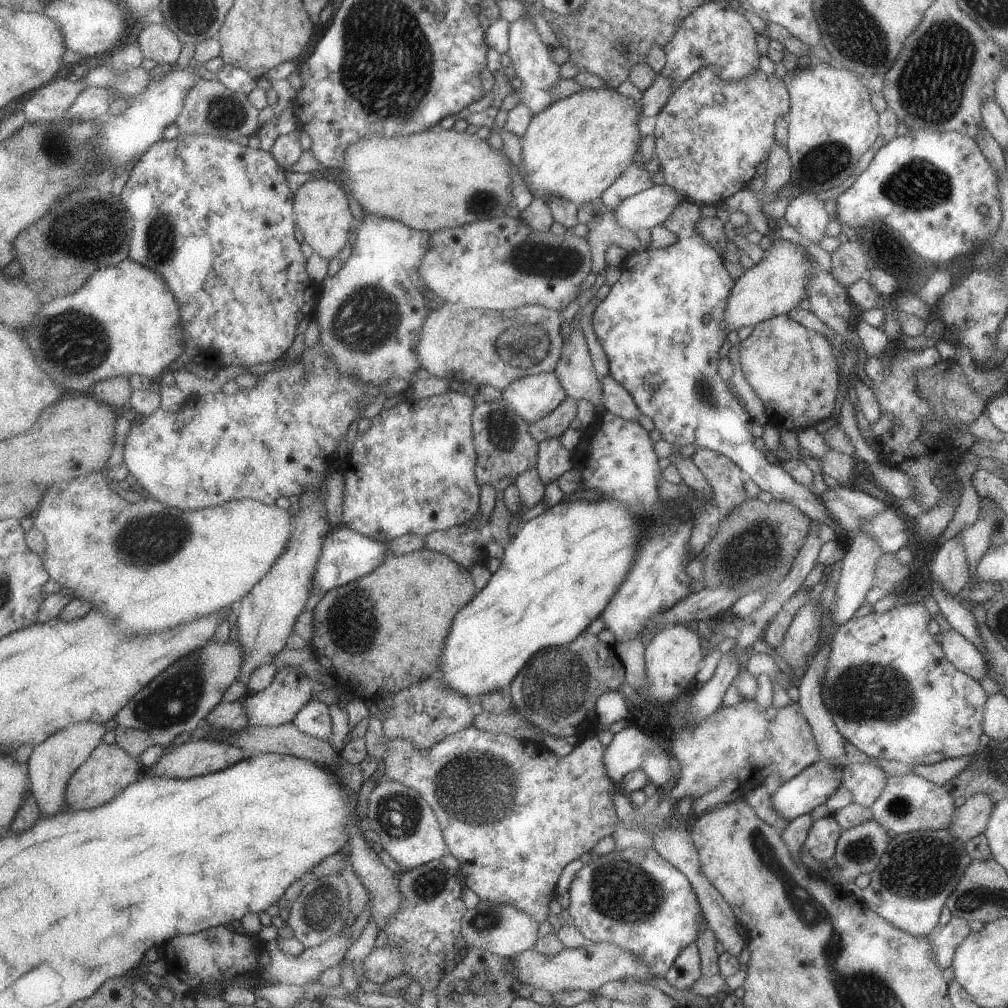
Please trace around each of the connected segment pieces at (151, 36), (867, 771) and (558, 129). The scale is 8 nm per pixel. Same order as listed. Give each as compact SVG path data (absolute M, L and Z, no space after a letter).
M167 22L145 27L139 36L139 43L147 58L155 60L158 64L170 65L176 65L186 45Z
M874 762L846 763L842 769L842 786L853 796L853 802L871 807L884 792L889 775Z
M608 86L594 89L582 89L576 94L558 100L550 108L536 115L530 130L521 137L523 159L527 174L525 182L535 199L548 199L558 196L572 200L579 206L600 200L606 188L610 188L618 176L634 163L634 156L642 147L639 122L644 118L643 111L638 112L636 103Z

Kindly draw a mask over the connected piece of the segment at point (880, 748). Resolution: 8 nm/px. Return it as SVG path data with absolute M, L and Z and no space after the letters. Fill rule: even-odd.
M920 600L920 602L916 602L915 604L906 603L902 606L896 606L884 612L884 614L871 612L866 616L862 616L862 618L847 620L839 625L834 638L832 638L832 650L830 650L830 656L828 657L828 668L826 668L826 674L824 674L824 680L822 680L822 700L824 700L824 704L828 708L828 712L831 714L832 720L834 720L840 734L870 758L903 762L913 767L970 756L975 754L981 747L980 736L983 733L982 720L984 720L984 710L986 710L988 694L980 685L979 680L974 680L974 678L968 676L959 668L956 668L948 660L946 654L944 654L944 650L942 650L942 644L938 643L936 641L936 635L934 636L928 630L930 620L932 620L932 617L926 607L924 607L922 600Z

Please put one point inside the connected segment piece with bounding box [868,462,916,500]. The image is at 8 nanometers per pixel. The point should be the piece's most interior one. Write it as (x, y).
(893, 481)

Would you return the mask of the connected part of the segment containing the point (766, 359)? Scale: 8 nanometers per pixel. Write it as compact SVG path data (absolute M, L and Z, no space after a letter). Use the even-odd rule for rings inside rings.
M788 315L775 316L756 324L748 338L739 340L738 354L743 376L762 400L767 422L777 429L799 431L814 427L832 416L839 393L840 375L834 348L822 333L804 327Z

